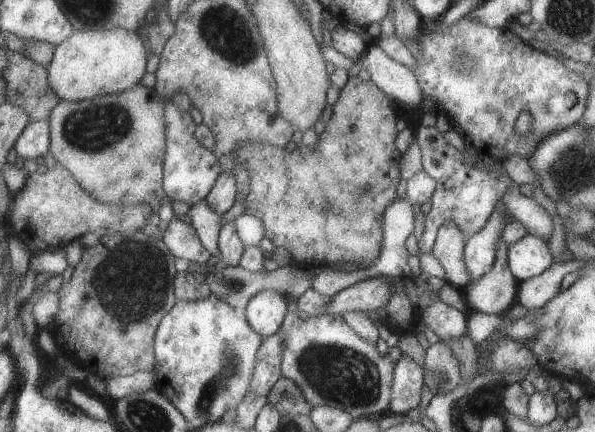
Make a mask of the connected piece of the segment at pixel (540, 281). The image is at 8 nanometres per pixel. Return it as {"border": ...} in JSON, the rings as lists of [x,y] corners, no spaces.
{"border":[[[574,261],[552,262],[538,276],[517,282],[516,303],[521,304],[527,311],[535,311],[544,302],[548,302],[560,290],[560,282],[568,272],[576,269]]]}

